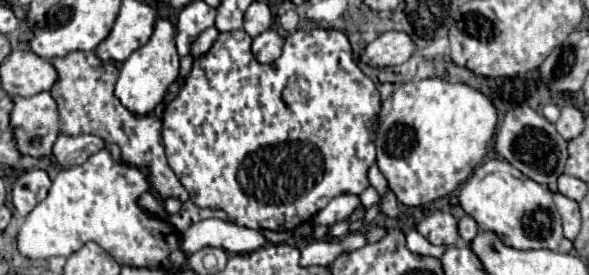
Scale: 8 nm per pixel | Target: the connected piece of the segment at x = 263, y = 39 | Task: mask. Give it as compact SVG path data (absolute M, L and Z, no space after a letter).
M267 30L259 34L257 38L253 38L253 44L251 44L253 56L261 64L277 60L281 56L281 48L283 48L283 38L275 30Z

